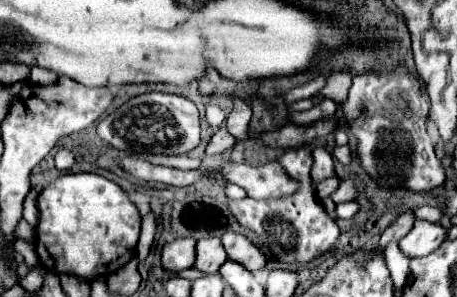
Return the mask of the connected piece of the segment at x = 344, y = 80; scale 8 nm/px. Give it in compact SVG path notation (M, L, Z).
M343 69L343 71L339 71L339 73L333 73L333 75L327 79L327 85L325 85L325 89L321 91L321 95L331 97L333 101L341 103L343 97L347 97L347 91L349 91L349 87L351 87L351 79L353 79L353 75L351 75L349 69Z

